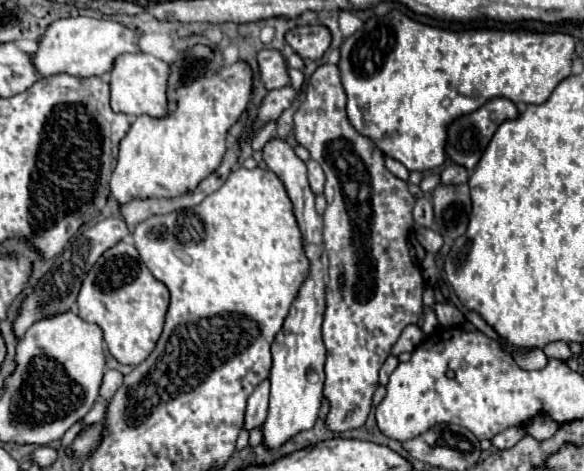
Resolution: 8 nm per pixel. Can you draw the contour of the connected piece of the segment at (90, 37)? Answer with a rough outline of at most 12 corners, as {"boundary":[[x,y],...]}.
{"boundary":[[67,17],[33,53],[43,77],[109,73],[137,53],[135,29]]}

